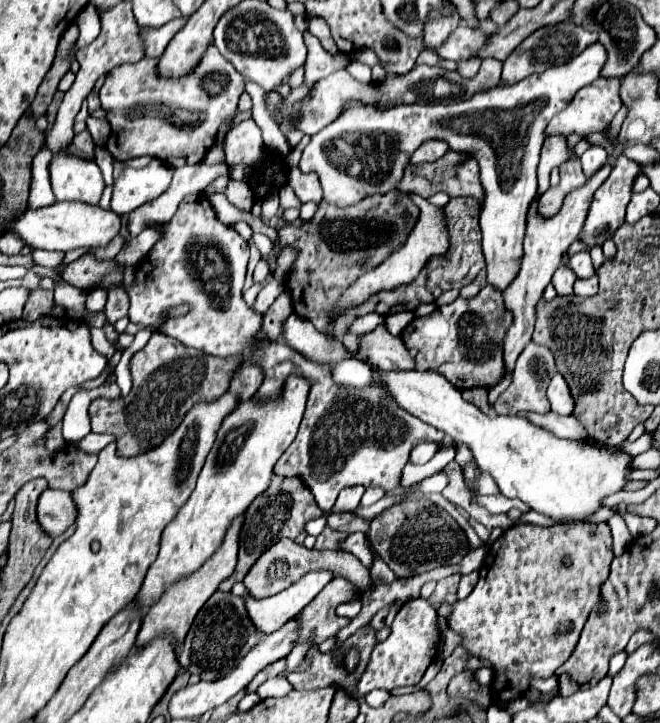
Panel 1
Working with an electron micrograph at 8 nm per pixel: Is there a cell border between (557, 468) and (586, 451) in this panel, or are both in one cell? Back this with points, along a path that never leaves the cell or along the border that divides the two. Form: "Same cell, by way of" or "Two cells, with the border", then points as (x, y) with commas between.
Same cell, by way of (571, 460)

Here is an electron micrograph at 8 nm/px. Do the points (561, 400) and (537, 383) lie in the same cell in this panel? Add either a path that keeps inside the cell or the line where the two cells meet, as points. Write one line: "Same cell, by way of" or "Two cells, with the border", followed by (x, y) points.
Two cells, with the border (552, 411), (549, 399), (546, 395), (546, 391), (549, 387), (549, 384), (551, 383), (551, 380), (554, 379), (555, 374), (558, 373)

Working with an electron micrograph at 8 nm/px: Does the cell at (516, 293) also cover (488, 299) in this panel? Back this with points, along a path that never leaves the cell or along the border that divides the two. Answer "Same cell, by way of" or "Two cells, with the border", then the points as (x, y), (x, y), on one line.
Two cells, with the border (502, 378), (504, 374), (503, 338), (505, 337), (508, 325), (511, 325), (512, 322), (512, 314), (503, 304), (503, 293)

